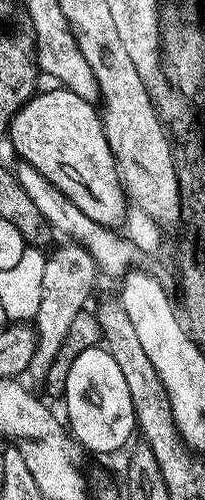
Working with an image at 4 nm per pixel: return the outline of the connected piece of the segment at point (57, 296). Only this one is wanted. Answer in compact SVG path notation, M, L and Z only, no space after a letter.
M73 241L63 242L63 247L58 247L54 252L49 252L46 264L44 265L44 281L40 288L40 309L32 321L32 326L38 333L36 341L36 353L32 353L29 374L35 375L38 381L45 380L48 369L52 367L52 361L56 361L56 353L60 353L60 345L64 345L64 337L68 337L68 328L72 325L76 313L87 310L90 294L94 291L94 282L100 276L100 268L90 254Z

